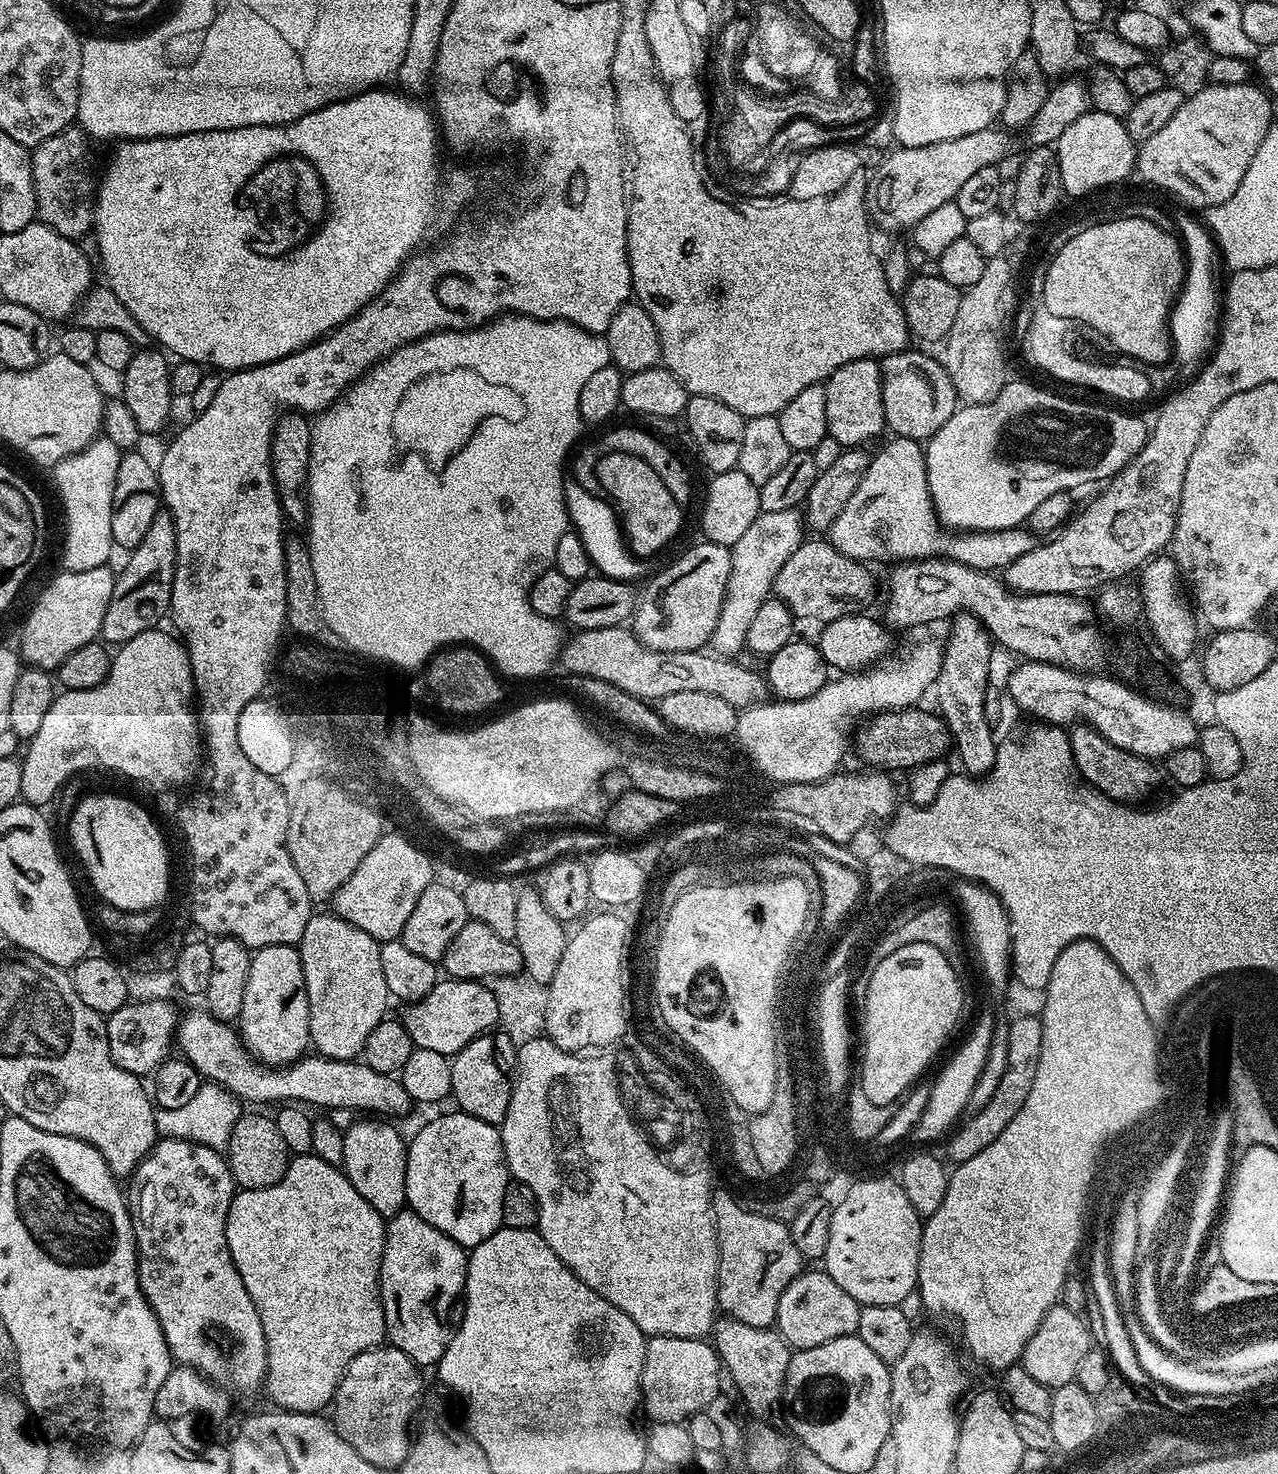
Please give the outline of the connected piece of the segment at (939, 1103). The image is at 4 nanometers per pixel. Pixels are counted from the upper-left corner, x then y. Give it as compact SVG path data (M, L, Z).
M988 1010L982 1011L964 1042L954 1054L949 1055L944 1075L940 1078L939 1084L936 1085L935 1095L929 1098L926 1115L918 1123L918 1131L911 1137L915 1143L938 1139L961 1119L960 1114L965 1113L970 1094L973 1093L974 1085L985 1068L986 1058L989 1057L989 1050L995 1033L996 1026L994 1026L993 1014Z

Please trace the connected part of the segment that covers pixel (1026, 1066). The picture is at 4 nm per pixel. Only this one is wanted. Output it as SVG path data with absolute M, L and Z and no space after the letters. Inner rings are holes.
M1035 1016L1018 1018L1007 1025L1006 1031L1008 1033L1008 1069L1006 1074L1002 1074L998 1082L998 1090L994 1090L994 1098L990 1098L987 1106L969 1115L967 1117L969 1120L965 1119L951 1133L953 1136L948 1144L947 1159L949 1161L952 1159L953 1165L974 1158L974 1154L982 1154L982 1150L986 1150L986 1146L990 1146L990 1142L994 1142L994 1138L998 1138L998 1134L1002 1134L1006 1126L1010 1126L1010 1118L1014 1118L1014 1114L1022 1110L1022 1102L1026 1102L1030 1094L1030 1086L1034 1086L1034 1074L1040 1065L1042 1050L1042 1026L1039 1019Z

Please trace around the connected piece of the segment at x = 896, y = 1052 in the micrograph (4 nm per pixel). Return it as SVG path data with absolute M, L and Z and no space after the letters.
M921 942L894 951L870 974L862 997L864 1061L858 1075L864 1079L864 1088L868 1088L872 1100L892 1100L924 1068L924 1060L945 1047L944 1039L959 1022L964 1008L958 977L940 950Z

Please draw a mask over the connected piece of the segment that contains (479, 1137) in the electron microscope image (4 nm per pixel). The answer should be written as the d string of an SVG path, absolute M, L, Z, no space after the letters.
M452 1110L449 1116L440 1116L437 1120L432 1120L429 1124L424 1124L416 1132L413 1140L407 1141L408 1157L406 1158L406 1204L413 1212L417 1212L426 1222L430 1222L430 1226L434 1226L438 1230L442 1230L442 1234L446 1234L450 1238L454 1238L454 1242L458 1242L461 1248L471 1250L477 1248L482 1242L486 1242L486 1238L490 1238L490 1234L494 1234L503 1225L502 1218L502 1198L506 1198L506 1186L510 1182L510 1173L508 1163L506 1162L506 1154L504 1153L504 1143L500 1137L500 1128L494 1124L482 1122L482 1118L474 1118L470 1114L459 1110Z

